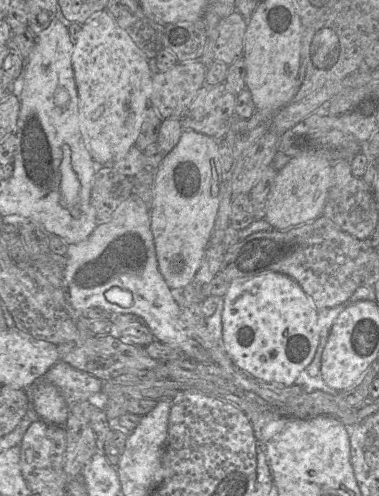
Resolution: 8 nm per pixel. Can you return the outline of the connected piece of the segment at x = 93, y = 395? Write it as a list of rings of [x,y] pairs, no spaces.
[[[62,361],[50,368],[41,380],[55,385],[69,406],[94,401],[102,393],[103,381]]]

